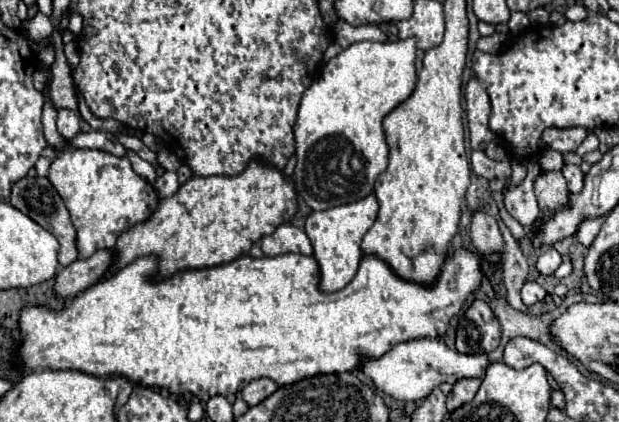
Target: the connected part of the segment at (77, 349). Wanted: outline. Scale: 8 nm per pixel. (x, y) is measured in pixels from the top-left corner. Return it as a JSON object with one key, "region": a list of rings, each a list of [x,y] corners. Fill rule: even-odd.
{"region":[[[464,247],[446,253],[444,263],[440,267],[438,277],[430,283],[430,285],[422,285],[422,283],[414,283],[414,281],[406,281],[402,277],[398,277],[392,267],[380,259],[378,255],[364,255],[360,261],[360,269],[356,273],[356,277],[350,281],[350,287],[344,287],[340,291],[334,293],[326,293],[320,289],[320,267],[316,263],[314,257],[308,255],[296,255],[296,253],[284,253],[284,255],[276,255],[276,257],[262,257],[262,259],[254,259],[250,255],[242,255],[230,263],[218,265],[218,267],[210,267],[210,269],[188,269],[188,271],[180,271],[178,275],[166,279],[166,281],[150,281],[150,275],[156,271],[156,259],[154,257],[140,257],[134,263],[114,271],[110,277],[106,277],[104,281],[98,281],[96,285],[88,287],[86,291],[78,293],[70,307],[54,313],[48,311],[46,307],[24,307],[20,313],[20,331],[22,331],[22,349],[20,349],[20,363],[26,369],[76,369],[94,377],[126,377],[138,385],[144,387],[160,387],[160,389],[168,389],[172,395],[180,395],[180,393],[192,393],[194,397],[198,397],[202,403],[206,403],[210,397],[214,395],[228,395],[228,393],[238,393],[242,391],[250,381],[260,379],[260,377],[270,377],[276,385],[290,385],[314,375],[326,375],[326,373],[352,373],[358,371],[364,359],[380,359],[384,353],[388,353],[394,345],[404,343],[404,341],[414,341],[420,337],[432,337],[432,339],[439,338],[448,331],[448,323],[450,319],[462,309],[462,305],[466,303],[466,299],[480,289],[482,279],[484,279],[484,265],[488,265],[490,269],[496,267],[496,263],[500,261],[498,253],[472,253]]]}

